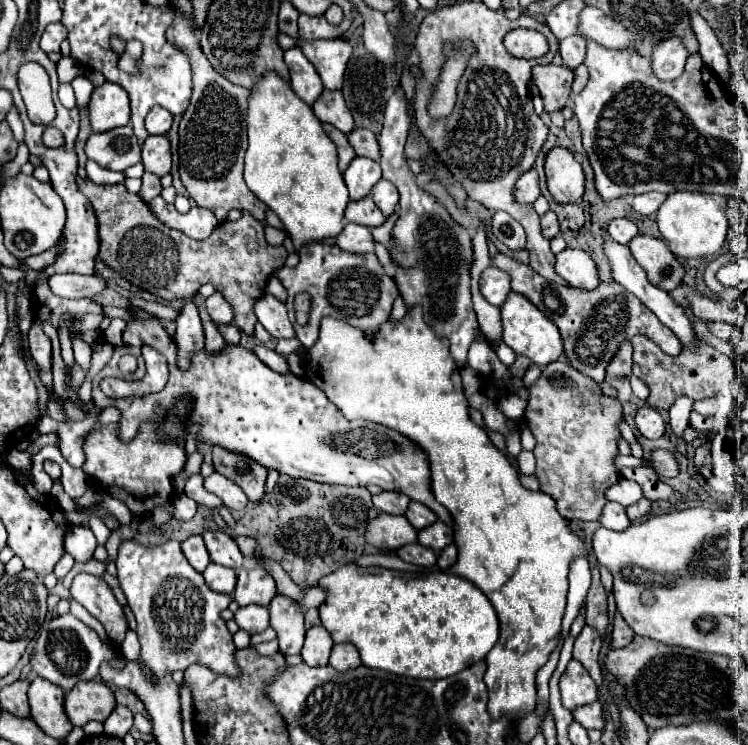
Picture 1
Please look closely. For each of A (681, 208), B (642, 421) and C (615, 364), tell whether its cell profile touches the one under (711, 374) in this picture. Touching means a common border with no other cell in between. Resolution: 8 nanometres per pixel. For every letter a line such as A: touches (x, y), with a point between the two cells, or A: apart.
A: apart
B: touches (652, 407)
C: touches (632, 356)

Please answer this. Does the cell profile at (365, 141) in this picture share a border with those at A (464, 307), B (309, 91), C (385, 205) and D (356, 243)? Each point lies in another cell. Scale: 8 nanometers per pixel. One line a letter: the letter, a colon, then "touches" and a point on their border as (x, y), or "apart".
A: touches (379, 147)
B: apart
C: apart
D: apart

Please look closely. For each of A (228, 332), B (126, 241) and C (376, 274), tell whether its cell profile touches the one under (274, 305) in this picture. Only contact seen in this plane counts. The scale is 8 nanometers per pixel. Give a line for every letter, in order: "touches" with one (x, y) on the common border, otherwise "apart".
A: apart
B: touches (254, 307)
C: touches (289, 320)

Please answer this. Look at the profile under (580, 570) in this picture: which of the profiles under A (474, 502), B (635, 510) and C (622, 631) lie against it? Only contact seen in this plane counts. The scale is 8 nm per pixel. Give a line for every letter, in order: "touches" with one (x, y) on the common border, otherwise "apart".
A: touches (567, 591)
B: apart
C: apart

